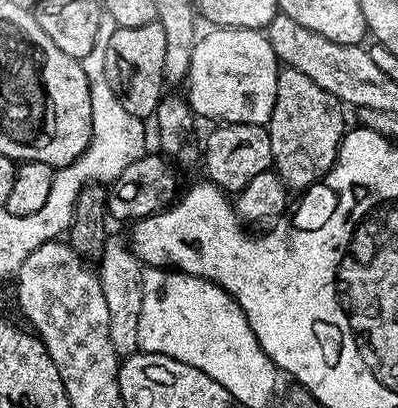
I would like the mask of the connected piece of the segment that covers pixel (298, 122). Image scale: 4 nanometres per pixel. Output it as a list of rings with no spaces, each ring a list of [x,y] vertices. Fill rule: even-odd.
[[[279,69],[276,80],[276,104],[268,123],[272,140],[273,171],[282,177],[291,191],[304,192],[322,181],[338,158],[342,137],[346,135],[347,111],[336,96],[320,88],[304,72]]]

